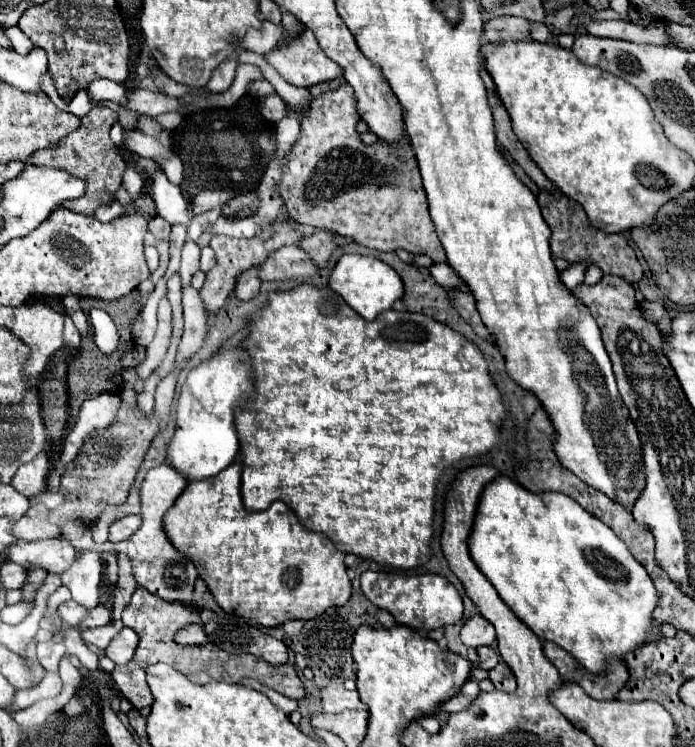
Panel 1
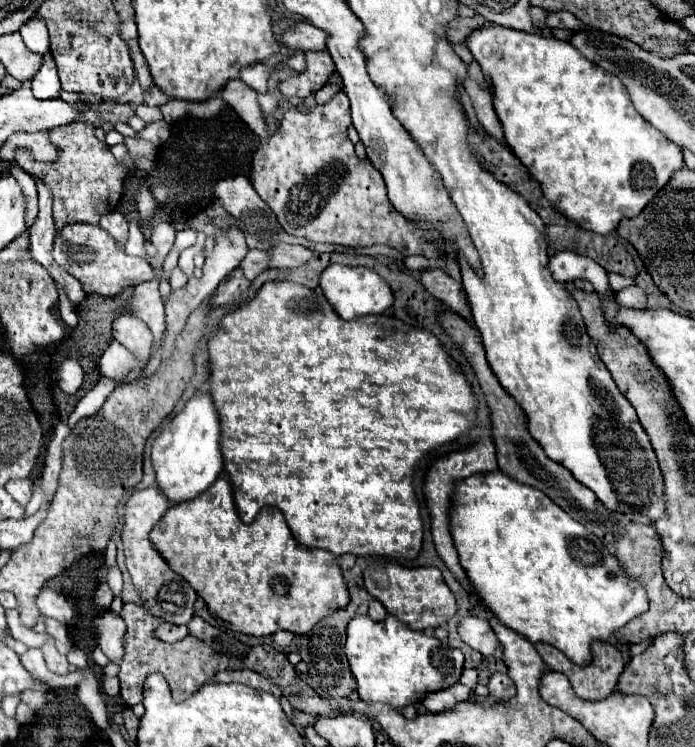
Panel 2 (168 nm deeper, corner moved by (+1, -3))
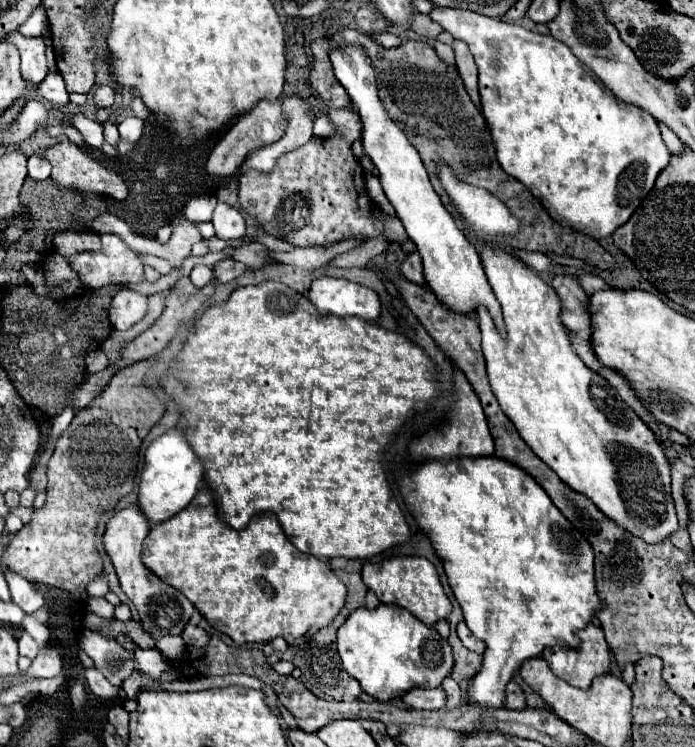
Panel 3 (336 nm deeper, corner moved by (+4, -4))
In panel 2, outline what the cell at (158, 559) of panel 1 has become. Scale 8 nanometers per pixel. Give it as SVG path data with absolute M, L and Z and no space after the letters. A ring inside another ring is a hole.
M150 486L146 490L138 490L134 492L124 508L124 524L122 524L122 532L120 532L120 540L124 546L124 556L126 556L126 568L132 576L134 586L138 588L142 600L144 600L144 608L170 624L188 624L194 616L194 602L198 598L198 594L194 592L192 586L188 586L188 582L178 576L176 572L172 572L164 558L152 548L152 542L148 540L150 530L154 528L154 524L166 514L166 510L170 508L168 498L164 498L164 494L156 488Z

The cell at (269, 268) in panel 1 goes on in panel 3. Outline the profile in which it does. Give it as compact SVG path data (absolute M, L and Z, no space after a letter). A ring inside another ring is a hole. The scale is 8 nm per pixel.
M223 259L223 261L219 261L219 263L213 267L213 275L215 275L215 279L221 281L221 283L229 283L229 281L233 281L235 277L243 275L245 271L247 271L247 267L245 267L243 263L239 263L239 261L233 261L233 259Z

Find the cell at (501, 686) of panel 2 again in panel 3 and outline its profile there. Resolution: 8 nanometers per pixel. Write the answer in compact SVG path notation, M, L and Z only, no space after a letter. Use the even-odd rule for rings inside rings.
M515 681L507 683L507 689L505 689L505 707L509 707L509 709L525 709L527 707L523 691L521 691L521 687Z

